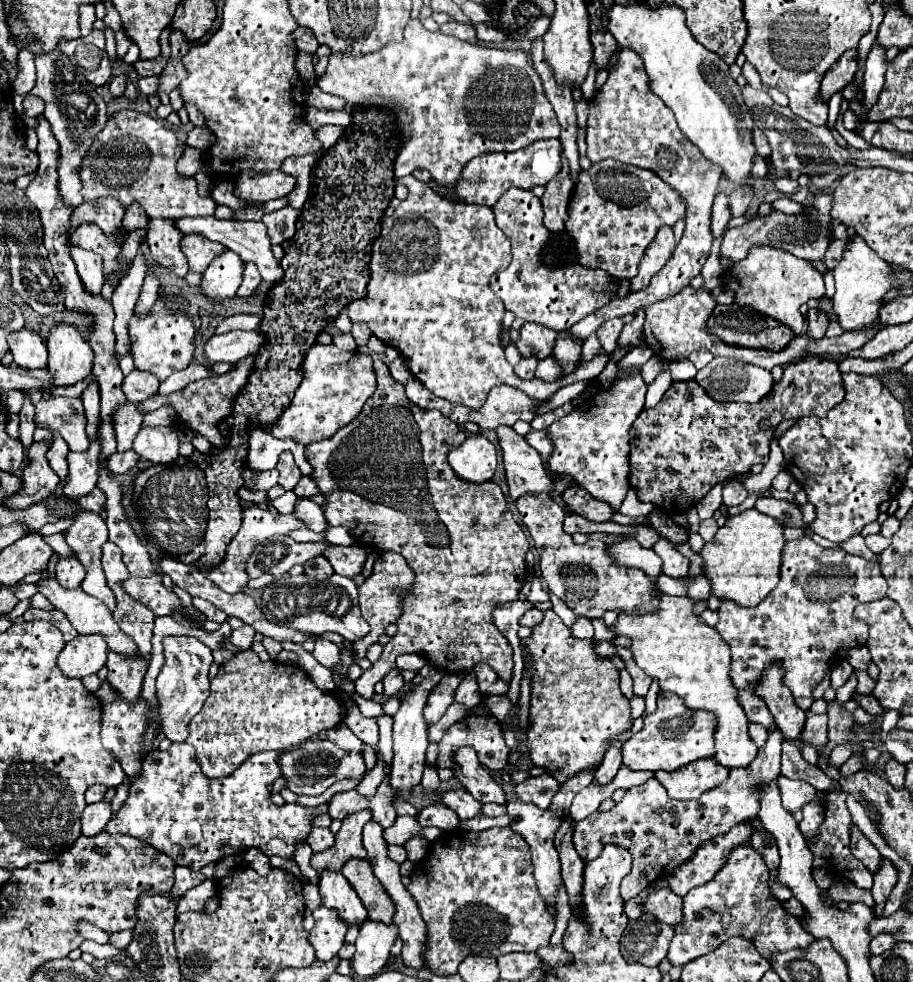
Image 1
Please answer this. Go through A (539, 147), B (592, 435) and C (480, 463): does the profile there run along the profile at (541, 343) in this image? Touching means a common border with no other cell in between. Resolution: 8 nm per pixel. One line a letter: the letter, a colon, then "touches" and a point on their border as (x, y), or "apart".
A: apart
B: apart
C: apart

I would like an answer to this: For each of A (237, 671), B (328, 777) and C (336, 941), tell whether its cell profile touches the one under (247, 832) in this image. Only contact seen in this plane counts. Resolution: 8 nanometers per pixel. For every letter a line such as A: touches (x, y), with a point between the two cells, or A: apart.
A: touches (228, 774)
B: touches (279, 763)
C: apart

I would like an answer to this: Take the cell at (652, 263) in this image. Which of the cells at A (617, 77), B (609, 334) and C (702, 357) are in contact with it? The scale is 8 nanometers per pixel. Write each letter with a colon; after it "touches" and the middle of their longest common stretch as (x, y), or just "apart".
A: touches (657, 272)
B: apart
C: apart

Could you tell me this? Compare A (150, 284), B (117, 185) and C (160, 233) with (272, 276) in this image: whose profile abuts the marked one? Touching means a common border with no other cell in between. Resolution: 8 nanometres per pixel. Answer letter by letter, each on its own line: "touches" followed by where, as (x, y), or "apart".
A: apart
B: touches (193, 216)
C: touches (177, 227)

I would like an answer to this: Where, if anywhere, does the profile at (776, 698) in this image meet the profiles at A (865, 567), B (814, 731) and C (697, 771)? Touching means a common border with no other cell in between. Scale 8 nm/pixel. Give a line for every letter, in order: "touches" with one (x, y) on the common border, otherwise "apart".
A: touches (782, 683)
B: touches (803, 725)
C: apart

